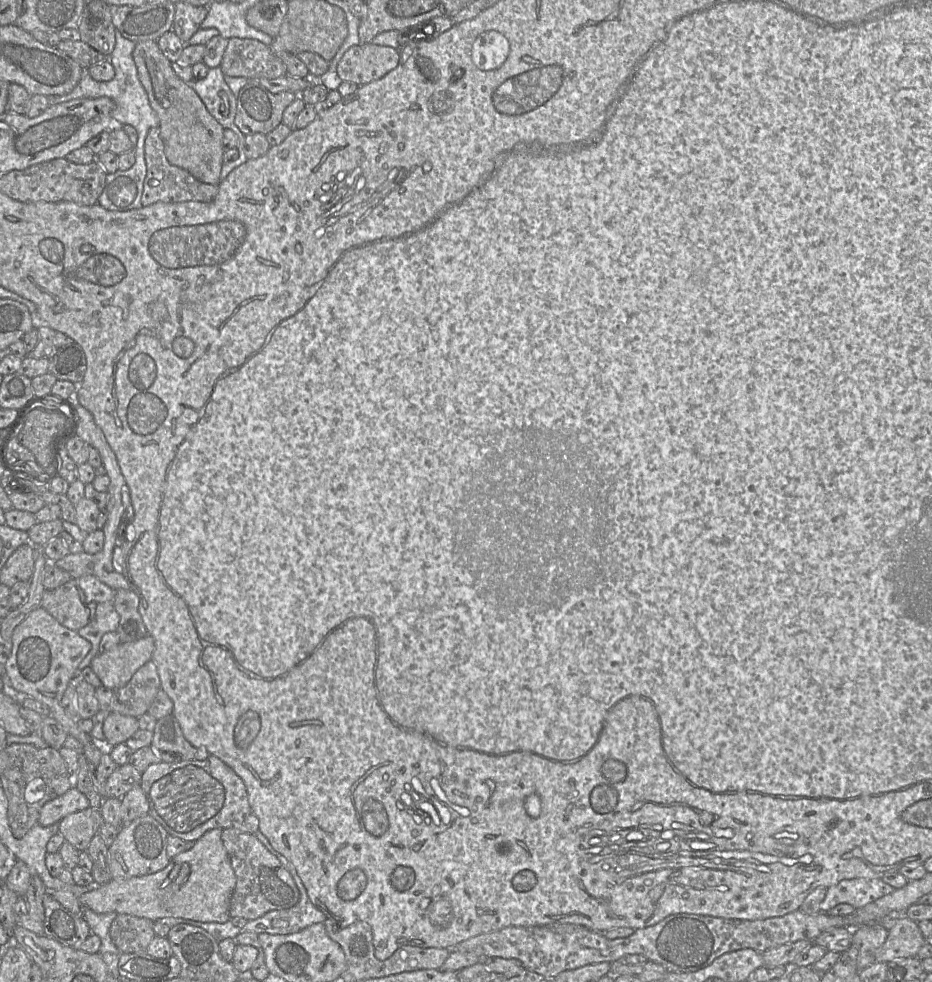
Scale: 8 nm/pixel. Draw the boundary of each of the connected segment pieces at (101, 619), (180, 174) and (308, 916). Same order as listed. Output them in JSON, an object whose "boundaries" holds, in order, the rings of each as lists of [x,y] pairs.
{"boundaries":[[[[113,602],[97,603],[95,618],[77,632],[91,643],[91,649],[80,662],[77,670],[90,667],[91,661],[99,653],[102,636],[111,631],[116,631],[119,625],[119,614]]],[[[159,127],[151,128],[145,139],[145,160],[147,174],[141,196],[142,206],[150,206],[157,202],[178,203],[183,201],[210,202],[218,193],[219,184],[208,184],[198,181],[186,170],[168,162],[164,153],[164,144],[160,138]]],[[[278,853],[277,859],[293,877],[300,892],[299,901],[291,908],[272,910],[257,919],[247,921],[241,929],[243,932],[287,935],[326,920],[326,915],[310,901],[295,867],[281,853]]]]}

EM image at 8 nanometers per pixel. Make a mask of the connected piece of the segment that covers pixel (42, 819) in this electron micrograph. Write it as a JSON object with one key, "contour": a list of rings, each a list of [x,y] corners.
{"contour":[[[70,788],[63,795],[48,801],[40,809],[38,824],[50,826],[59,823],[71,813],[90,807],[88,798],[77,788]]]}

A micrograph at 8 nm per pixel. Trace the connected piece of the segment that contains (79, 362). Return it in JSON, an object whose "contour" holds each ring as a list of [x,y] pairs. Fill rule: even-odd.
{"contour":[[[76,342],[58,347],[56,353],[49,358],[49,370],[59,380],[68,380],[80,384],[86,373],[86,356],[82,347]]]}

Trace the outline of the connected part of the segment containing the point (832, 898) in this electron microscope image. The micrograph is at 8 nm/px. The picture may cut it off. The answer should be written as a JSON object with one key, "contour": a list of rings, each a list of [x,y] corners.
{"contour":[[[852,878],[827,887],[824,900],[821,903],[821,912],[827,913],[840,903],[848,903],[856,909],[891,893],[894,887],[882,879]]]}

